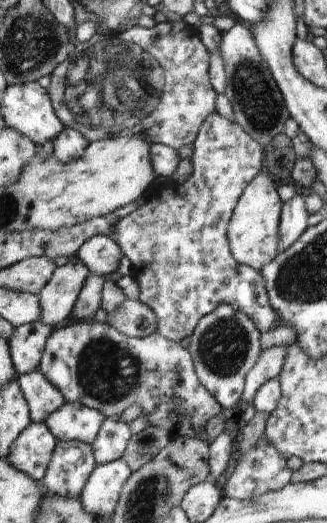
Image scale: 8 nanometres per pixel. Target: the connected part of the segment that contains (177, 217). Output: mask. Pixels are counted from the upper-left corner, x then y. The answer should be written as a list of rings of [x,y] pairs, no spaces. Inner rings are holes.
[[[218,112],[211,113],[211,116],[207,117],[206,121],[203,121],[201,129],[199,129],[198,138],[193,144],[193,155],[191,155],[191,163],[193,164],[193,171],[187,181],[179,183],[177,189],[171,189],[165,187],[163,191],[159,191],[159,197],[156,199],[150,199],[143,205],[137,207],[133,213],[119,219],[115,229],[113,229],[113,235],[110,237],[119,245],[121,252],[129,259],[132,265],[132,275],[135,279],[141,293],[139,294],[139,301],[146,304],[155,313],[157,319],[157,332],[162,337],[169,338],[173,342],[181,342],[181,339],[185,337],[191,337],[194,334],[194,329],[198,326],[199,321],[208,315],[213,309],[216,309],[221,304],[228,304],[234,306],[239,311],[243,311],[247,317],[251,317],[251,321],[255,323],[255,327],[259,329],[259,332],[267,333],[267,331],[273,331],[273,327],[277,327],[281,322],[281,317],[277,315],[277,311],[271,307],[269,303],[269,295],[267,295],[267,285],[265,285],[265,279],[261,275],[260,271],[256,271],[247,265],[239,264],[232,257],[230,253],[230,246],[227,238],[227,227],[231,220],[234,208],[237,206],[243,191],[247,188],[247,185],[251,184],[251,181],[264,170],[264,148],[259,141],[255,141],[253,137],[249,137],[243,129],[234,121],[227,121],[225,117],[221,117]]]

